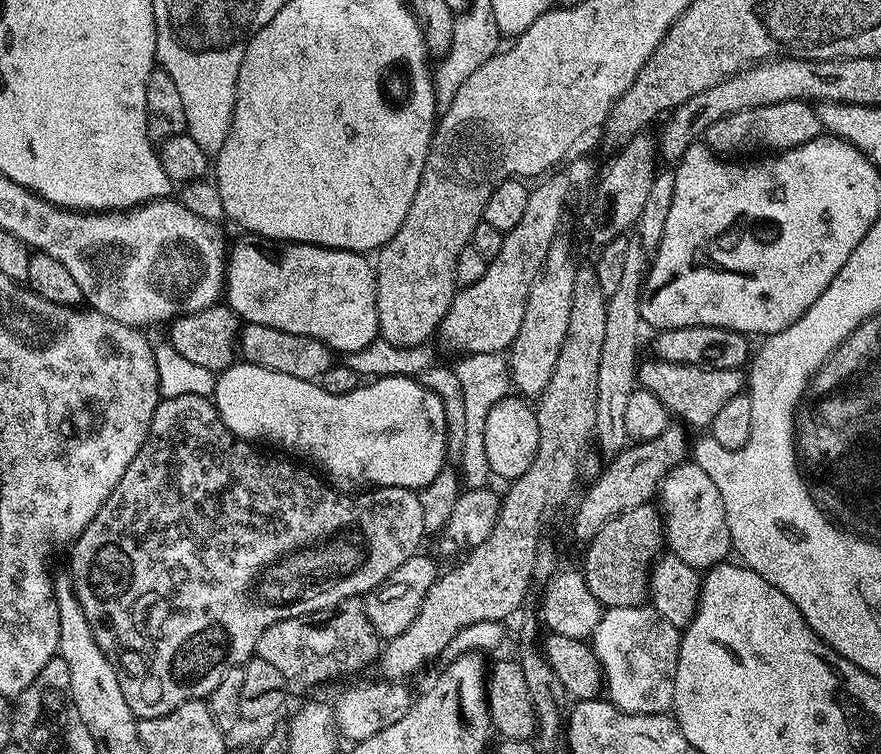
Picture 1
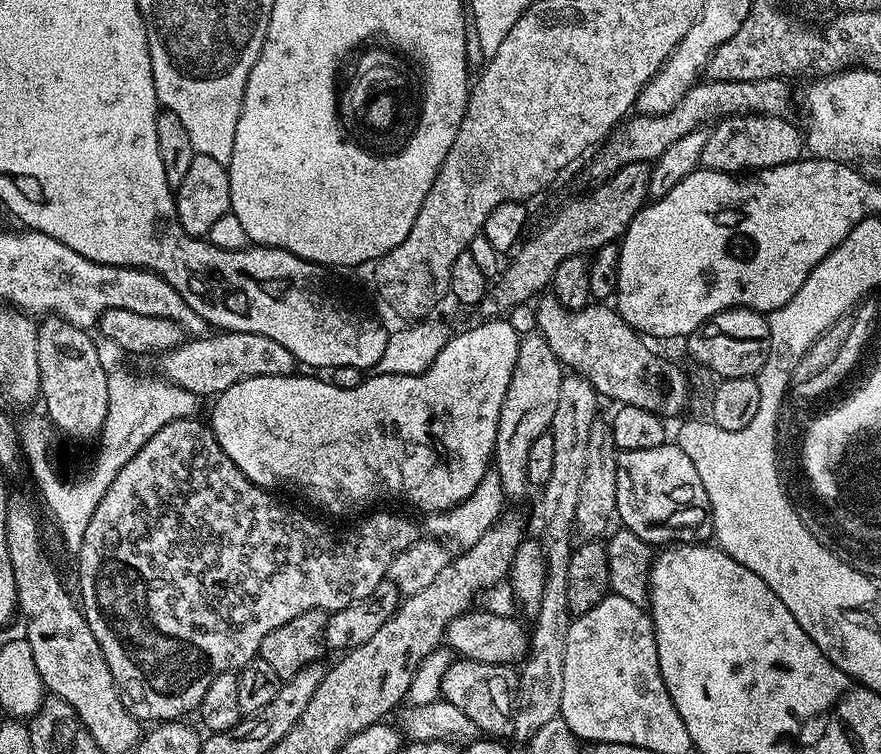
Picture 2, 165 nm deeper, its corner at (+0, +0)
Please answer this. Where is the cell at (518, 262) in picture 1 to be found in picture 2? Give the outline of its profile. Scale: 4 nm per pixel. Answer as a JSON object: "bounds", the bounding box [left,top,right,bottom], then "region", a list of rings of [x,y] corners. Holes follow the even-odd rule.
{"bounds":[588,78,792,182],"region":[[[766,78],[750,82],[741,80],[698,82],[684,95],[682,102],[678,102],[678,106],[674,106],[666,114],[661,116],[636,114],[619,130],[613,131],[607,143],[595,153],[597,156],[593,158],[588,172],[593,176],[593,181],[599,182],[607,180],[612,173],[627,164],[633,164],[639,160],[654,162],[666,150],[666,146],[678,142],[678,138],[682,138],[690,130],[707,125],[709,123],[707,120],[715,121],[717,118],[726,116],[747,116],[749,114],[787,117],[788,107],[792,104],[792,92],[788,89],[788,84],[789,81],[784,78]]]}

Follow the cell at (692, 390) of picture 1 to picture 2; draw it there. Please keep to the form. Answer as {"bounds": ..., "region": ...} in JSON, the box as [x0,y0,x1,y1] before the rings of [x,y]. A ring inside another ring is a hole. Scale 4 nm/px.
{"bounds":[535,294,688,418],"region":[[[551,294],[541,295],[535,304],[535,331],[550,342],[550,350],[554,350],[561,365],[586,377],[605,401],[642,406],[642,410],[650,410],[661,418],[676,416],[687,406],[688,380],[683,370],[663,360],[648,345],[651,343],[620,317],[615,307],[604,302],[589,302],[582,310],[569,312]]]}

